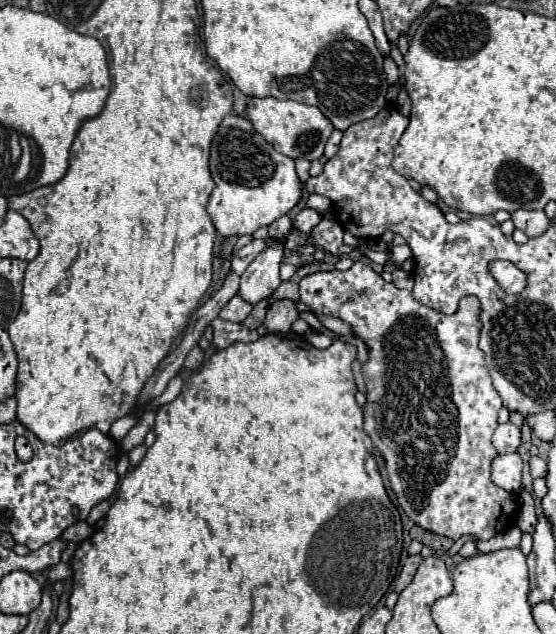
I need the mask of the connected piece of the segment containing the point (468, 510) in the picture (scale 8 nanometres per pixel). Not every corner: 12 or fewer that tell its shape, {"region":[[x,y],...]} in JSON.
{"region":[[366,263],[300,301],[366,343],[364,431],[426,531],[488,541],[502,399],[480,301],[452,315]]}

